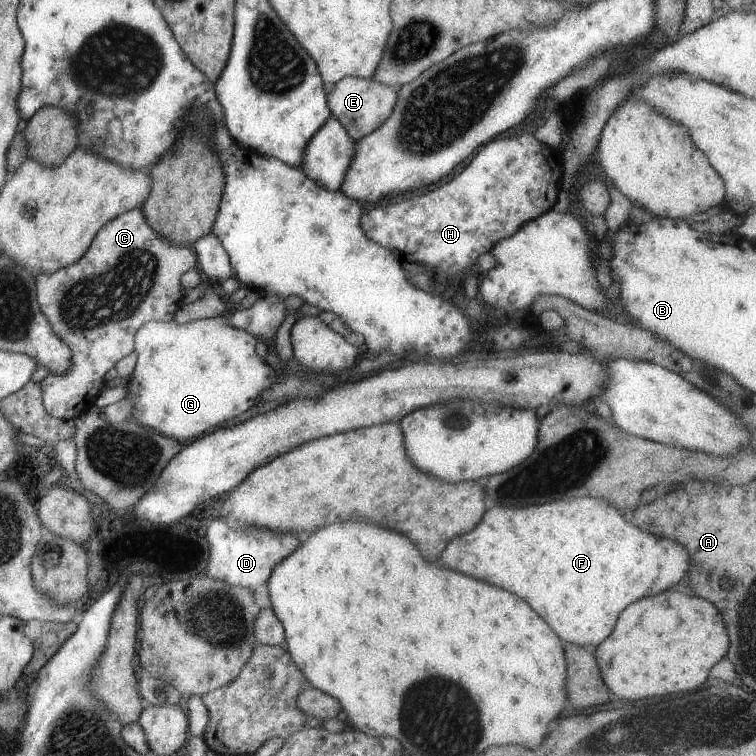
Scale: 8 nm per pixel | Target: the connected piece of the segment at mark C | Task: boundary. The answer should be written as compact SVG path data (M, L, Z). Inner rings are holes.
M137 206L115 215L115 218L101 226L87 250L74 263L51 274L40 272L35 277L35 294L39 308L48 320L51 330L72 352L72 363L67 373L47 373L38 384L47 414L54 419L72 420L88 406L95 404L95 398L105 386L105 372L134 350L135 331L147 321L173 320L181 305L182 288L179 278L189 268L196 269L196 256L191 247L175 246L161 238L147 224L142 210Z

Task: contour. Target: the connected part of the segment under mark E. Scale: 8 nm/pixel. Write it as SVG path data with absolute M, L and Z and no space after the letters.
M359 77L340 78L328 94L326 103L331 117L335 117L352 141L359 140L379 126L391 112L396 101L396 88L388 87L371 79Z

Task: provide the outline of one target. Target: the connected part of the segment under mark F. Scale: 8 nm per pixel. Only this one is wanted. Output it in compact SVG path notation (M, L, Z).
M575 497L571 500L559 500L559 502L549 502L549 504L539 504L539 506L502 507L495 506L485 511L480 521L476 523L475 528L467 531L455 538L445 546L443 554L441 554L443 566L467 574L471 578L477 578L481 582L487 582L491 586L503 588L507 592L519 594L519 598L523 598L549 626L551 630L563 641L563 643L571 643L579 646L597 646L600 642L607 638L607 635L613 630L618 614L631 602L643 598L643 596L651 596L667 589L674 589L673 584L677 584L683 574L687 572L687 552L683 550L683 546L679 546L677 542L671 542L661 537L649 534L636 526L633 526L628 516L619 514L618 510L604 500L595 497Z

